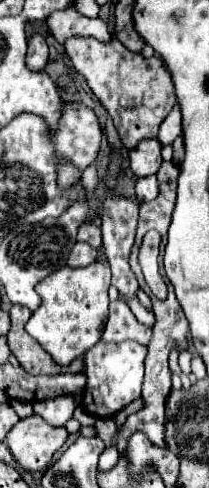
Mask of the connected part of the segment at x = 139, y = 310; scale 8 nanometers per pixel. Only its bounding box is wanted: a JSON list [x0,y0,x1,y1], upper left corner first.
[127,298,155,326]

